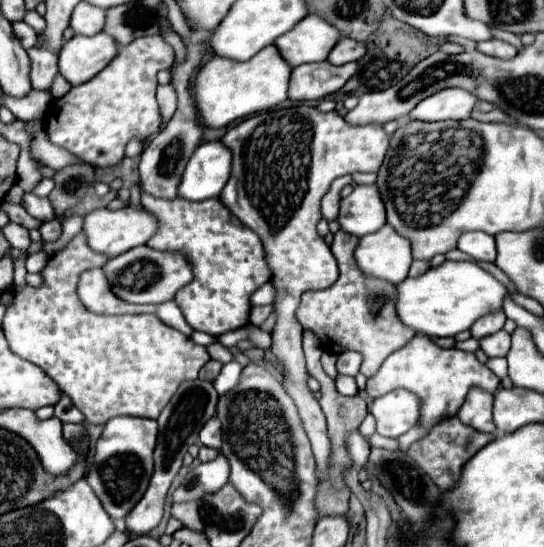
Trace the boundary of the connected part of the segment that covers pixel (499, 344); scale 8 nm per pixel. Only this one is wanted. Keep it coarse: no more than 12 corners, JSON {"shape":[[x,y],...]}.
{"shape":[[501,329],[481,337],[487,357],[505,357],[511,347],[511,335]]}

